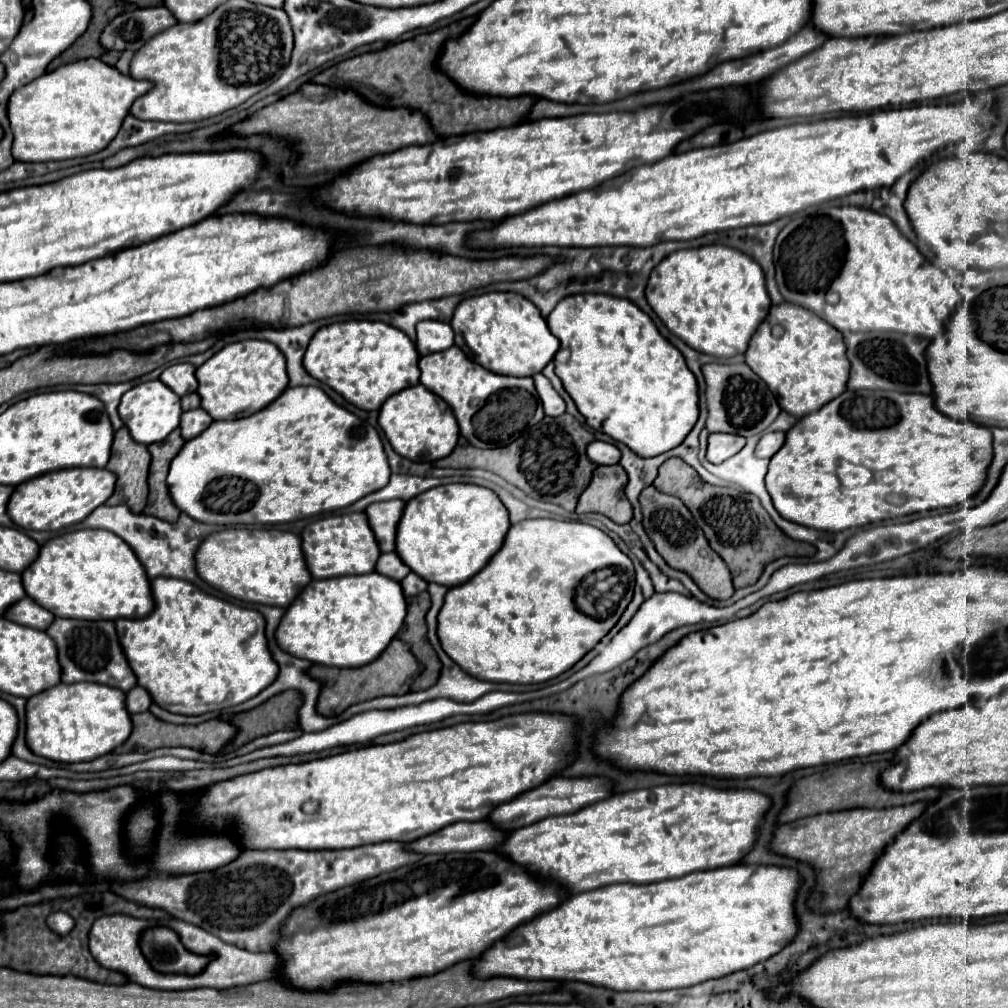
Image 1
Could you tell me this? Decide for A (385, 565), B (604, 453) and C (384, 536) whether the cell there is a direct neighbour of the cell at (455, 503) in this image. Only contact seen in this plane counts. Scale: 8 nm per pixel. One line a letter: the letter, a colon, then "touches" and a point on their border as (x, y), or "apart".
A: touches (402, 560)
B: apart
C: touches (396, 525)

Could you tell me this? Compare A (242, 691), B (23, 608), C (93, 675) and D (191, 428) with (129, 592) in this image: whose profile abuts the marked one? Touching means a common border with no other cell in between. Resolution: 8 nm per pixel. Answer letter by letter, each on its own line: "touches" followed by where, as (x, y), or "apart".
A: touches (145, 615)
B: touches (41, 605)
C: touches (84, 620)
D: apart

